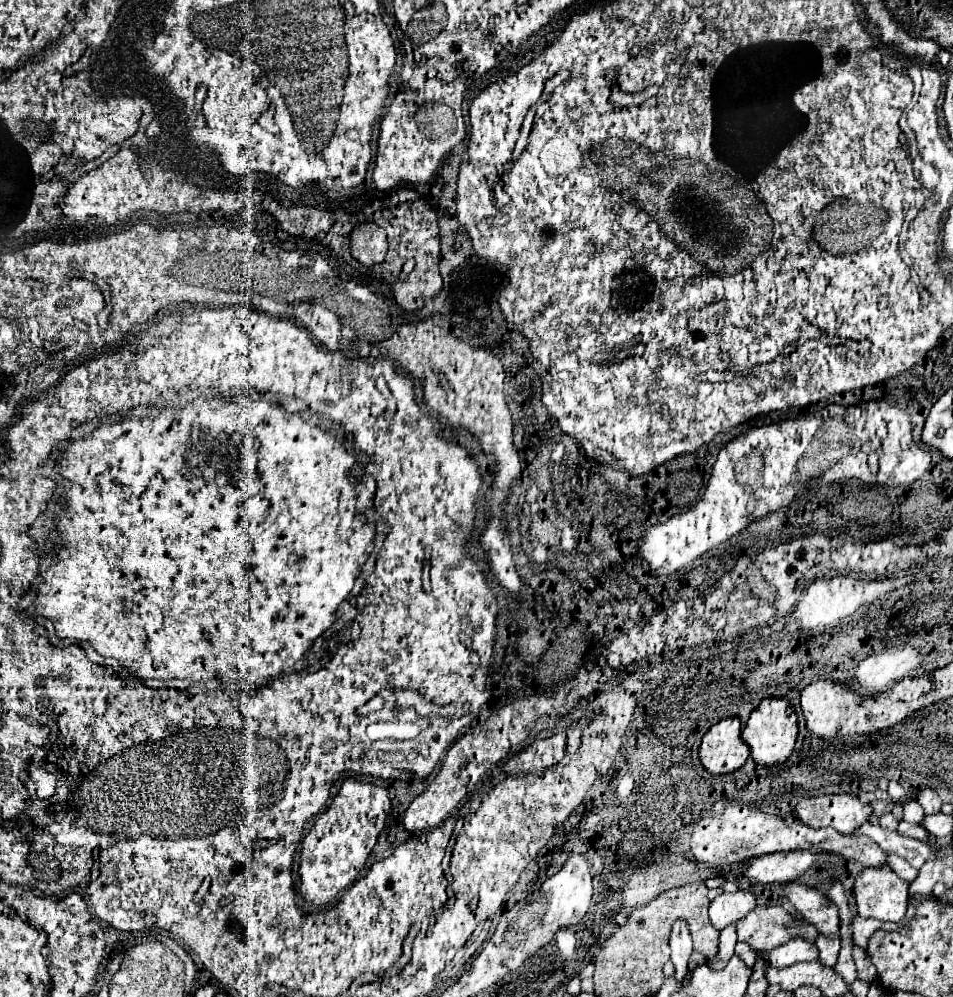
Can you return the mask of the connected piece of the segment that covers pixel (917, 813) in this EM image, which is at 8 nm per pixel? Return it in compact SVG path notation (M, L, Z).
M915 799L903 803L903 811L905 811L905 817L903 819L909 821L909 823L921 823L923 817L925 817L925 813L921 811L921 805Z

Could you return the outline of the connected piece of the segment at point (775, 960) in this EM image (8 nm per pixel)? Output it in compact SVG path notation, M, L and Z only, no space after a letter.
M791 939L789 943L779 945L777 949L765 953L765 959L769 959L773 967L787 967L801 961L815 961L817 953L819 951L815 943L809 943L805 939Z

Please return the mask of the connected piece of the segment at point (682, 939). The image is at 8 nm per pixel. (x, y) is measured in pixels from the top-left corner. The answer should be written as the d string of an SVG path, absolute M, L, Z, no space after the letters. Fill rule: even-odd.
M675 921L671 939L669 939L669 947L671 947L671 963L675 965L675 979L681 981L687 973L687 961L693 951L691 935L689 935L685 921Z

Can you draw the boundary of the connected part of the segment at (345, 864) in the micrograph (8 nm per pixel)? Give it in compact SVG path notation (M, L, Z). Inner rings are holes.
M345 777L339 785L337 795L331 799L329 807L315 821L315 825L301 839L301 863L299 863L299 895L301 899L315 907L331 905L341 891L349 889L357 875L365 869L371 849L391 813L391 799L385 787L365 783L355 777Z

